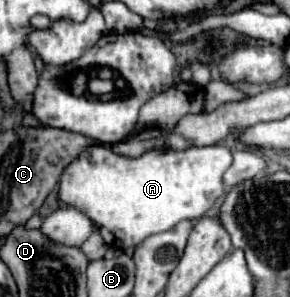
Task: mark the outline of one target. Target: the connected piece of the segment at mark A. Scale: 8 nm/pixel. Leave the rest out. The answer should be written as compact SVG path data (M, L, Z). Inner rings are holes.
M94 143L64 169L58 199L84 211L108 247L126 251L142 243L148 235L172 229L182 219L194 221L204 217L226 193L222 177L230 163L232 153L222 145L188 147L184 151L164 147L132 159Z

